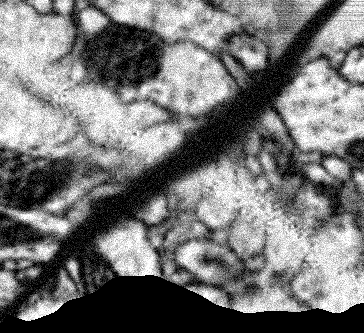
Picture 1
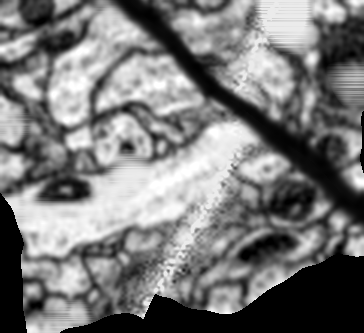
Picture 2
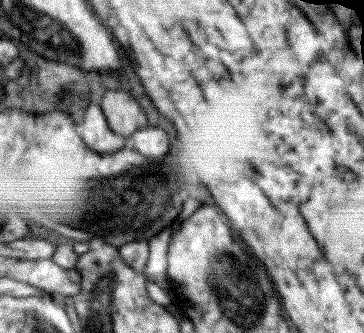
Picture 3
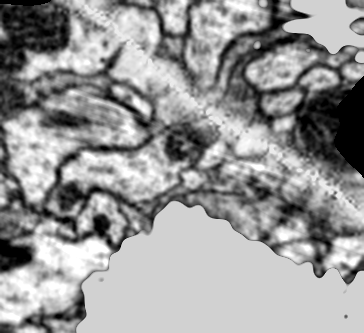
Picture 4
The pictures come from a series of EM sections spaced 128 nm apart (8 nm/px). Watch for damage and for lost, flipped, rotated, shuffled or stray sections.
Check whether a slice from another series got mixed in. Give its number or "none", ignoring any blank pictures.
3

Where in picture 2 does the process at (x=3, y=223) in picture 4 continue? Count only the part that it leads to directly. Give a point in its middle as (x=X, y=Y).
(x=51, y=157)

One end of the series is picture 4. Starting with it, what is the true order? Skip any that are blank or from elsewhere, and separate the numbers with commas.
4, 2, 1

